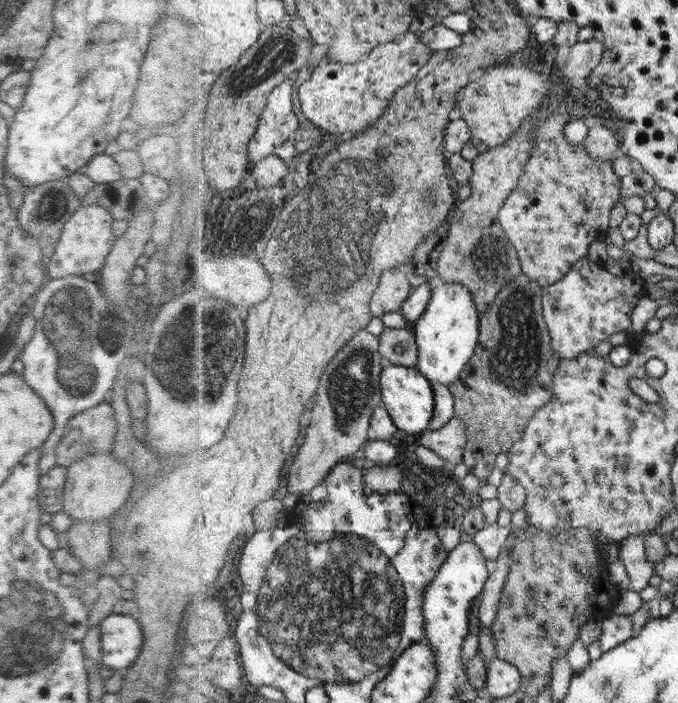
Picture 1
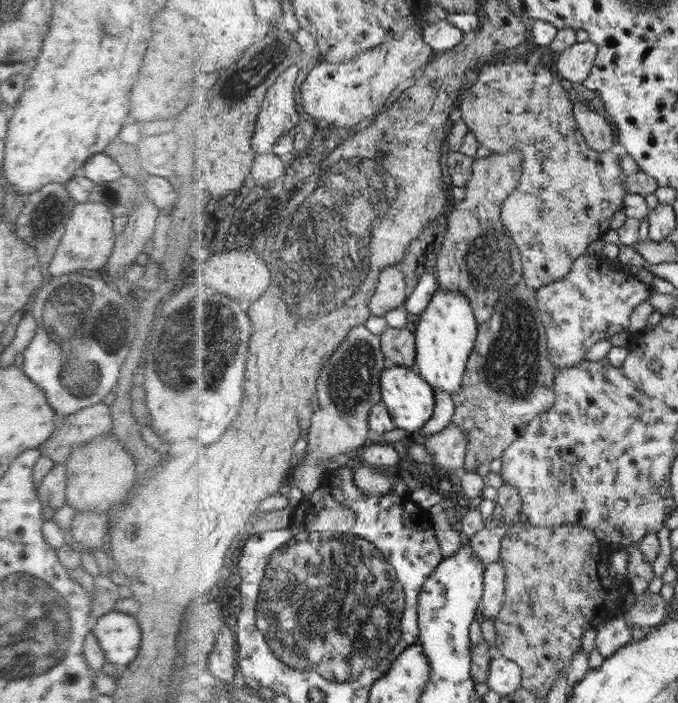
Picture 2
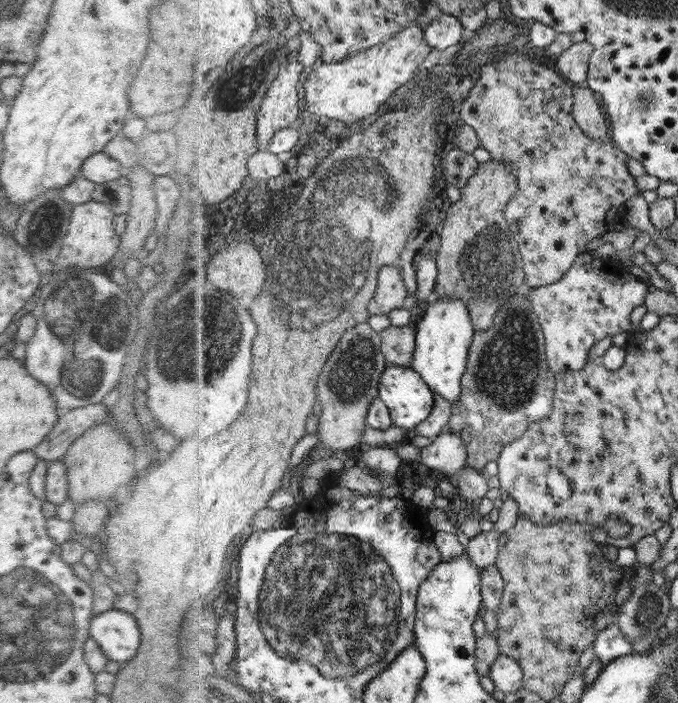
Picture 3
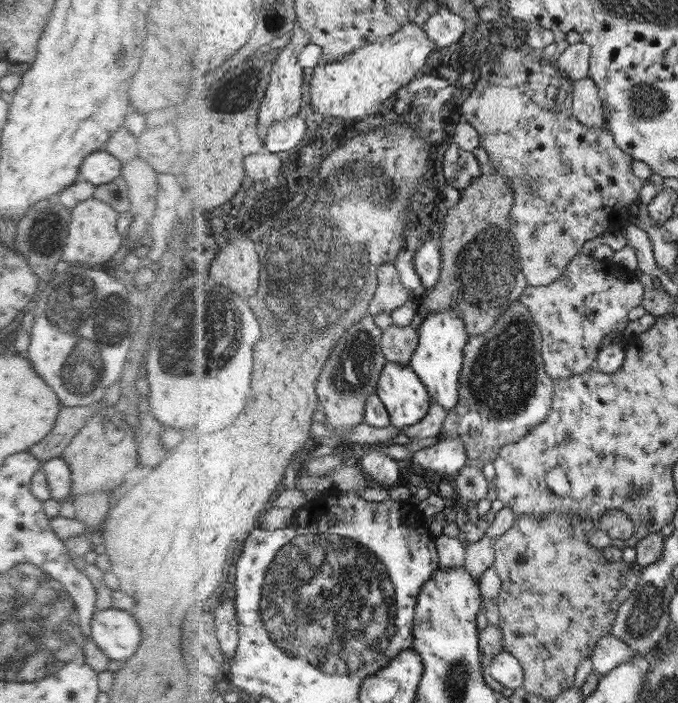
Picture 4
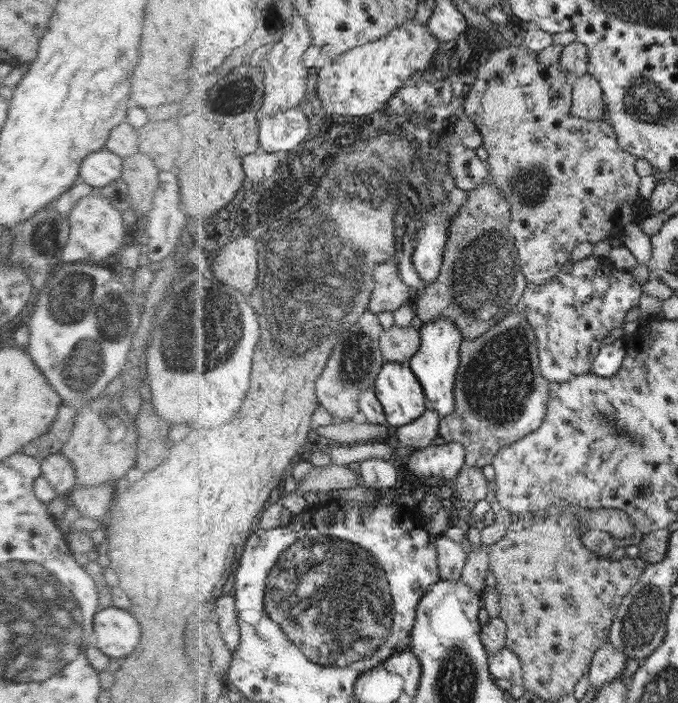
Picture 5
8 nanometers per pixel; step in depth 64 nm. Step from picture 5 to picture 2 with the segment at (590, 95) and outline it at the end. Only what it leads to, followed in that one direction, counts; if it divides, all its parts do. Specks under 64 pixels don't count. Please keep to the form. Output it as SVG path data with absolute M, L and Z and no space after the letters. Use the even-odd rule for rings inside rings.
M588 101L574 104L574 115L577 116L578 128L594 151L602 152L617 149L611 126L603 116L596 114Z

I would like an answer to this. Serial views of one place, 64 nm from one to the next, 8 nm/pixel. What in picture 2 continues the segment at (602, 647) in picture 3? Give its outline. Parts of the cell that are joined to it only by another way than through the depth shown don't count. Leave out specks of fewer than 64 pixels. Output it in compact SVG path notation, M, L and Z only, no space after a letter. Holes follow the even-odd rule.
M624 613L618 615L610 621L601 623L596 630L596 650L604 658L616 654L620 648L632 641L629 624L625 621Z

